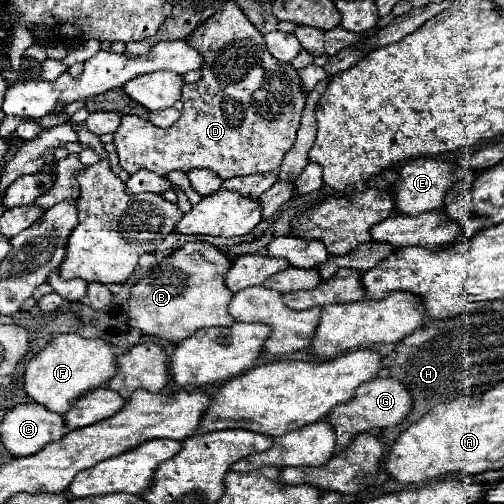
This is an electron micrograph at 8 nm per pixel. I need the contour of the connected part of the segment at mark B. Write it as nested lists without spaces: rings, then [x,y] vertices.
[[[185,242],[173,254],[155,264],[133,288],[129,298],[129,324],[143,334],[181,342],[201,328],[233,326],[229,302],[233,292],[225,286],[231,258],[207,242]]]

